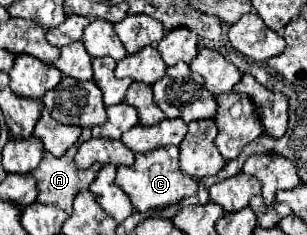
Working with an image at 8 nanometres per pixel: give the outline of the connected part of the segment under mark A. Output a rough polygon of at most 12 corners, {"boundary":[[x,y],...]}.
{"boundary":[[77,148],[45,152],[31,172],[37,202],[73,212],[73,198],[91,186],[101,164],[75,164]]}

